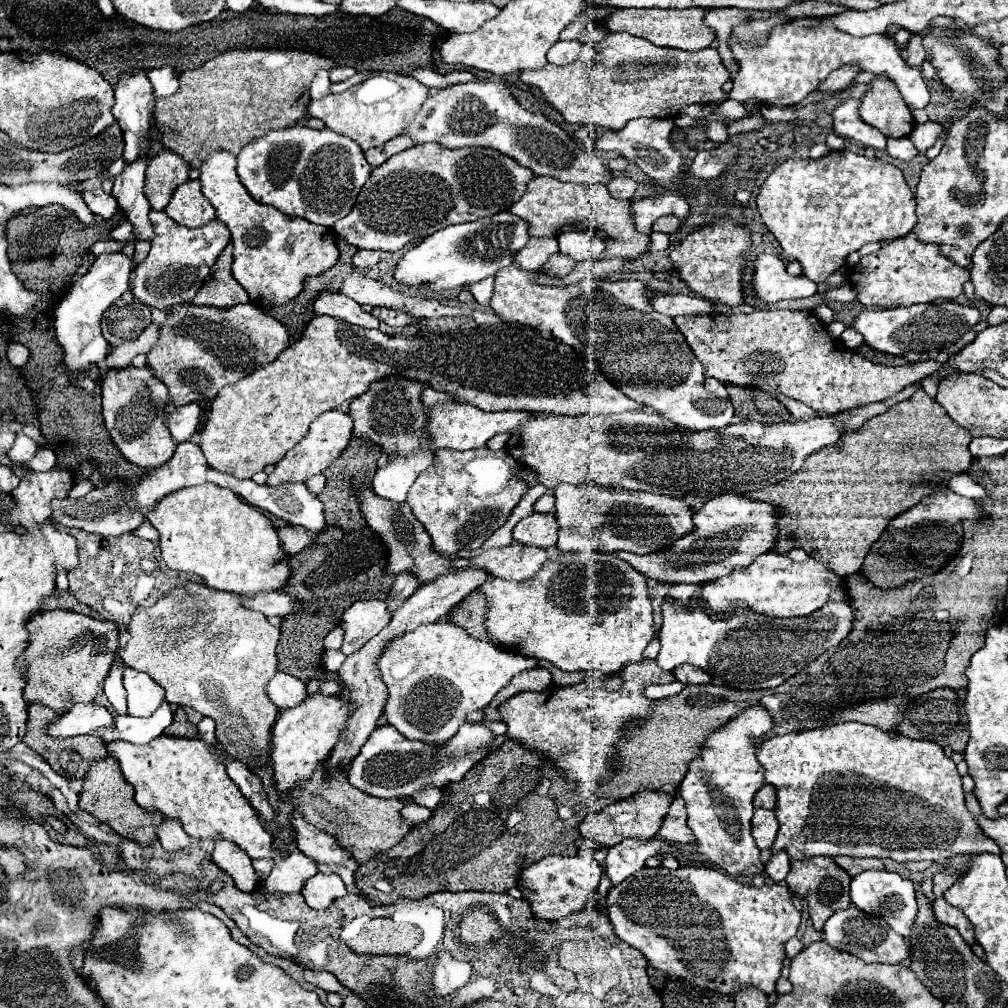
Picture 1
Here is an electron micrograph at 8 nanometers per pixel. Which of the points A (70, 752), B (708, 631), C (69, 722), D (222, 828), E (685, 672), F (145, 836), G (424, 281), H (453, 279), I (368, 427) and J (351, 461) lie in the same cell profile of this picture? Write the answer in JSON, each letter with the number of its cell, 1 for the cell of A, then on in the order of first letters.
{"A":1,"B":2,"C":3,"D":4,"E":5,"F":6,"G":7,"H":7,"I":8,"J":9}

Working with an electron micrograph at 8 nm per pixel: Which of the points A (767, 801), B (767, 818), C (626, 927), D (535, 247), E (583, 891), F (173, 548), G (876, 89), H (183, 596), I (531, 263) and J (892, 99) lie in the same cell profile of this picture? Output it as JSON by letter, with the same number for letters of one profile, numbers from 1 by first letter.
{"A":1,"B":2,"C":3,"D":4,"E":5,"F":6,"G":7,"H":8,"I":4,"J":7}

